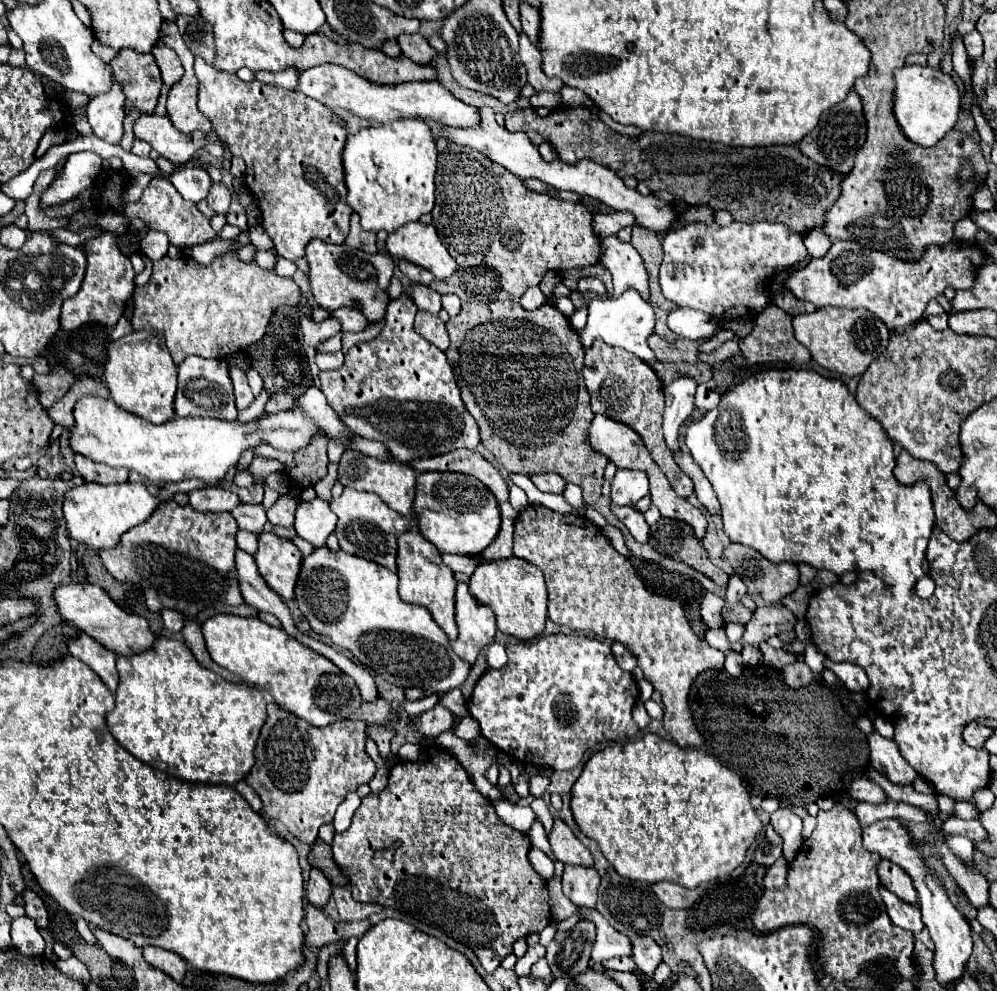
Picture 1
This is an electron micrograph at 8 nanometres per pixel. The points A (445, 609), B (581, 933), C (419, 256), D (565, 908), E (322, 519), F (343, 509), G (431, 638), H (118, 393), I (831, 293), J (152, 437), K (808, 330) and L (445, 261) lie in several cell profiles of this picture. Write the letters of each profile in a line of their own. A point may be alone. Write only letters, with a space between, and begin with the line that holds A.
A
B
C L
D
E
F
G
H
I
J
K

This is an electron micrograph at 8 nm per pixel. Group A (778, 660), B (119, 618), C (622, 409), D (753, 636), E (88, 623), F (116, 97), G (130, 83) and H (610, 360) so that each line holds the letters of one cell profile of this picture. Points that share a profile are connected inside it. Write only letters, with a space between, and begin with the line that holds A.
A
B E
C H
D
F
G

